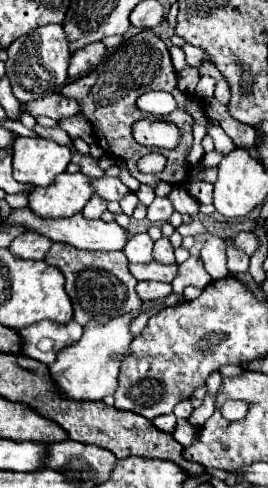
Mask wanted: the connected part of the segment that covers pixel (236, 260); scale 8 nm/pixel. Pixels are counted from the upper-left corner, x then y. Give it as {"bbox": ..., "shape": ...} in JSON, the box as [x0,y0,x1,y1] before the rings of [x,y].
{"bbox":[227,240,249,274],"shape":[[[227,240],[227,258],[229,258],[229,262],[227,262],[229,272],[247,274],[247,270],[249,270],[249,256],[239,252],[239,250],[233,250],[231,240]]]}

